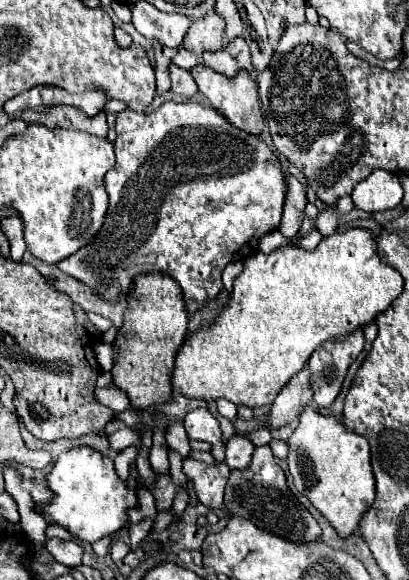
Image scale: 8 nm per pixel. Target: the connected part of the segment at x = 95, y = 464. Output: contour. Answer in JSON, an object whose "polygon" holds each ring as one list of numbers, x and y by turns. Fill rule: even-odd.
{"polygon":[[86,446,60,454,52,472,46,476,46,486,52,492,52,500,46,504,34,502,34,510,84,542,96,542,102,536,120,530,128,522,126,508,136,506,136,492,128,490,124,480,116,476,112,458,106,458,96,450,88,450]]}

